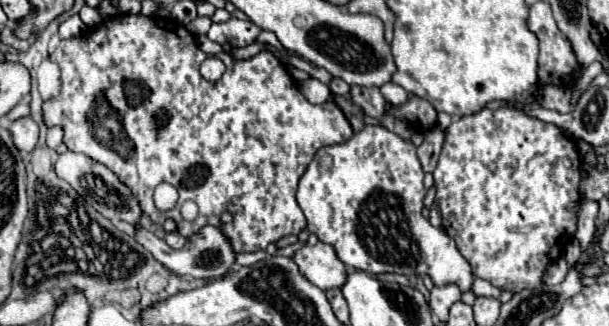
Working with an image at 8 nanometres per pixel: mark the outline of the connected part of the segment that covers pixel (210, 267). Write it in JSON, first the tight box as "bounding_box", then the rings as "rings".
{"bounding_box":[136,224,236,280],"rings":[[[140,224],[138,226],[138,234],[136,234],[136,240],[148,250],[152,252],[152,256],[162,264],[166,266],[172,274],[176,276],[192,276],[192,278],[198,278],[198,280],[214,280],[214,278],[222,278],[226,276],[226,272],[234,266],[236,262],[236,252],[230,244],[230,240],[224,236],[224,232],[218,228],[216,232],[216,226],[204,226],[198,230],[198,234],[190,236],[190,246],[184,246],[182,250],[174,250],[170,248],[164,240],[156,238],[152,232],[148,232],[146,228],[142,228]]]}

